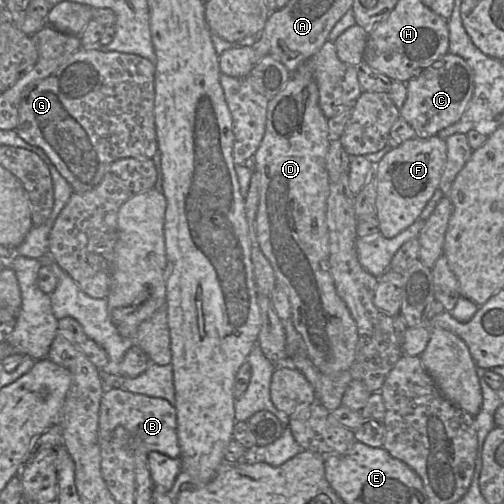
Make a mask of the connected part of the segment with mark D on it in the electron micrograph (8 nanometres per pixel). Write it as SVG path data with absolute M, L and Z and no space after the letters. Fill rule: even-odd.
M309 62L292 72L284 88L268 101L265 132L253 155L253 171L259 174L259 203L256 234L261 251L270 262L276 284L287 294L291 321L305 344L305 353L322 374L334 375L348 370L356 353L356 324L344 302L337 295L329 266L329 232L326 223L330 181L326 157L330 146L328 119L319 107L319 92Z

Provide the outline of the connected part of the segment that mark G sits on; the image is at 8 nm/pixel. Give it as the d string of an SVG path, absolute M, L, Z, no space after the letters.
M81 48L50 76L29 84L21 95L16 133L41 148L74 193L94 188L109 166L121 158L149 158L157 152L154 116L155 65L136 54Z

